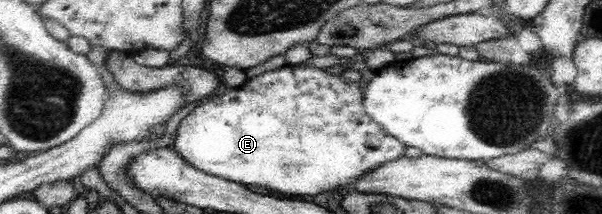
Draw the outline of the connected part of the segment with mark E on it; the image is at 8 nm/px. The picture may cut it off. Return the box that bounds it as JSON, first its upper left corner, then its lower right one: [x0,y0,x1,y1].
[170,66,405,195]

